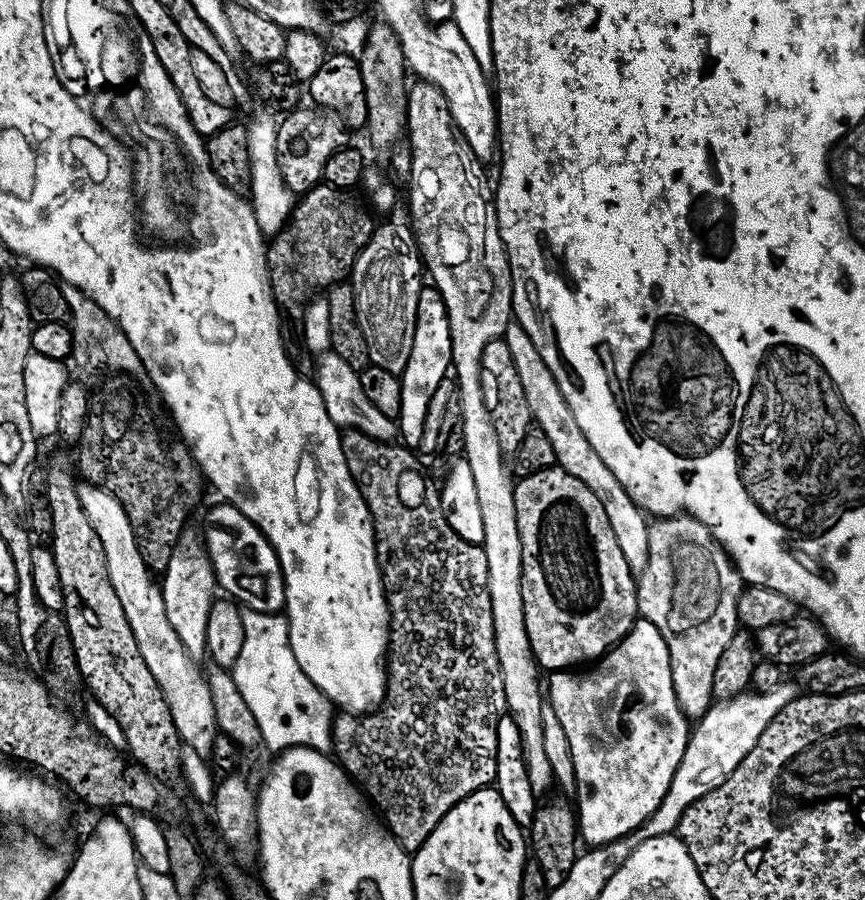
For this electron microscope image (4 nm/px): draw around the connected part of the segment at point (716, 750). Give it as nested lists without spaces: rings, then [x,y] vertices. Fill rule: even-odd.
[[[781,682],[768,691],[752,690],[747,694],[735,696],[733,700],[713,703],[708,711],[699,717],[697,724],[700,725],[691,729],[688,744],[682,754],[682,762],[676,771],[675,791],[686,791],[688,784],[701,784],[702,787],[708,788],[704,790],[715,790],[724,784],[728,775],[740,765],[742,758],[746,758],[746,754],[754,750],[764,728],[791,700],[796,699],[798,688],[793,684]]]

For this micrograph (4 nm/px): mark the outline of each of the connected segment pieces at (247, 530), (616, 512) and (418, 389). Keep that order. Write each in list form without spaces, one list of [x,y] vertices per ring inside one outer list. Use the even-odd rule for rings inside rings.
[[[220,502],[217,508],[208,512],[208,540],[206,536],[206,551],[208,559],[212,562],[212,568],[216,571],[216,582],[221,589],[224,588],[240,604],[245,604],[248,612],[261,614],[276,614],[285,607],[284,602],[284,571],[280,568],[280,560],[276,557],[276,551],[272,544],[260,531],[260,527],[246,514],[238,511],[233,504]]]
[[[513,322],[504,331],[502,338],[506,346],[510,346],[510,354],[514,354],[514,366],[518,366],[518,378],[522,378],[522,386],[526,390],[526,398],[532,411],[535,427],[541,428],[546,438],[550,438],[550,446],[554,446],[556,464],[570,474],[574,474],[574,478],[586,482],[586,486],[590,486],[590,490],[598,494],[598,498],[604,504],[606,518],[610,518],[610,528],[614,530],[614,536],[618,538],[618,546],[622,546],[622,554],[626,554],[626,562],[633,570],[643,569],[650,559],[648,554],[649,521],[644,520],[645,513],[639,503],[630,498],[630,494],[620,485],[618,478],[614,478],[606,462],[598,458],[586,434],[582,434],[562,394],[559,380],[554,378],[546,362],[542,362],[542,354],[538,354],[534,342],[530,342],[530,334],[526,334],[521,324]]]
[[[425,287],[416,297],[416,325],[414,326],[414,346],[410,346],[410,362],[406,362],[404,371],[399,373],[400,384],[400,413],[398,417],[398,432],[403,443],[409,449],[416,450],[420,447],[420,439],[423,434],[423,424],[426,420],[428,406],[436,387],[445,379],[452,364],[452,337],[449,321],[449,305],[444,305],[444,300],[434,289]]]

